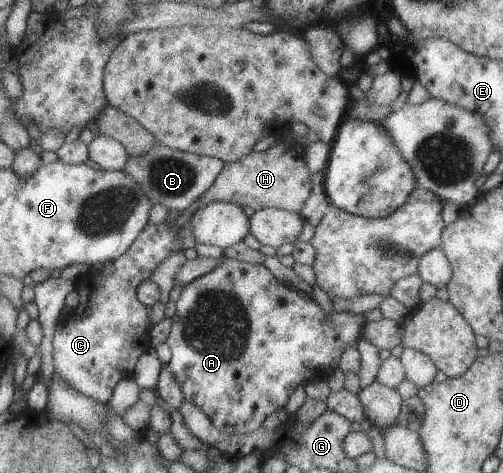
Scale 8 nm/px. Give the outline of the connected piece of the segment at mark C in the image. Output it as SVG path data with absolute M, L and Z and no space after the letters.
M167 218L158 224L146 225L136 236L134 242L118 258L102 264L101 270L94 270L92 274L86 274L86 278L80 278L76 284L98 284L94 286L78 286L78 292L91 292L86 302L80 300L66 315L64 320L56 323L54 334L52 334L52 358L53 374L60 376L64 382L68 382L70 388L76 392L93 398L102 404L108 403L112 396L114 386L122 380L131 376L138 356L151 347L149 332L152 322L148 318L150 307L144 306L136 297L136 287L142 280L150 277L154 268L166 260L172 252L183 252L182 244L176 240L178 230L171 226L171 220Z

